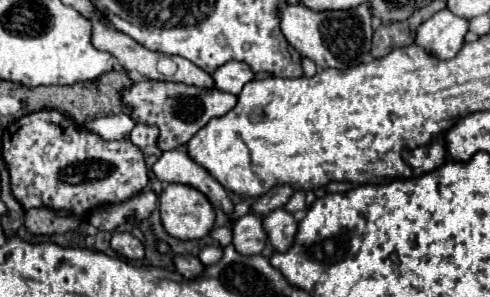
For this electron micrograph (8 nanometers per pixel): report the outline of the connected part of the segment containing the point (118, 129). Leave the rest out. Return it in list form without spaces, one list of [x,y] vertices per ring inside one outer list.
[[[116,114],[116,116],[104,116],[104,118],[96,118],[92,122],[82,124],[86,130],[98,132],[104,140],[118,140],[130,134],[130,130],[134,128],[134,120],[128,114]]]

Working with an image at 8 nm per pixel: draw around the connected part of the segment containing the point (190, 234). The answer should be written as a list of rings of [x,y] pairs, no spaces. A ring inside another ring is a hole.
[[[170,184],[160,194],[160,214],[166,232],[178,240],[198,240],[210,234],[216,210],[196,188]]]

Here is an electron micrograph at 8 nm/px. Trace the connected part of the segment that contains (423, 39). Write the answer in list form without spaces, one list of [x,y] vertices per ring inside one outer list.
[[[444,8],[418,28],[416,44],[420,44],[440,60],[450,60],[460,52],[468,26],[470,20],[456,16],[448,8]]]

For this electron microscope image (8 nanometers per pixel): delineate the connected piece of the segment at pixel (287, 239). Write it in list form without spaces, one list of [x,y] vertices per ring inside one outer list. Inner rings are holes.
[[[278,208],[276,212],[270,212],[268,216],[264,216],[262,226],[278,252],[286,252],[292,246],[298,230],[298,222],[284,208]]]

